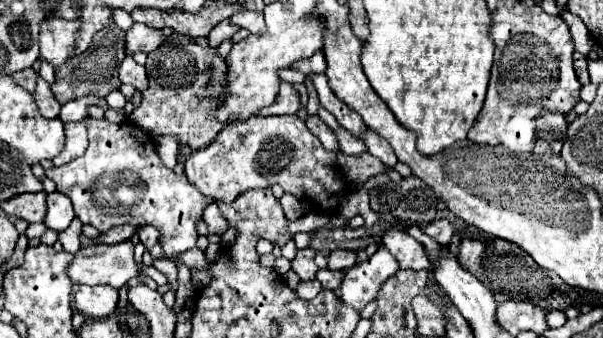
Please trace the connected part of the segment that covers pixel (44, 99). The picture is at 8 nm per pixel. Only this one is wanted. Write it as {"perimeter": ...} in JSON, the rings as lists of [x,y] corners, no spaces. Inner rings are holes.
{"perimeter":[[[40,60],[35,61],[32,65],[37,73],[37,89],[33,91],[33,97],[35,97],[35,101],[37,101],[37,107],[39,107],[41,115],[43,115],[43,117],[49,117],[49,119],[55,119],[55,117],[59,115],[59,111],[61,111],[61,103],[57,103],[57,99],[55,99],[55,95],[51,93],[49,85],[39,76],[40,65]]]}

